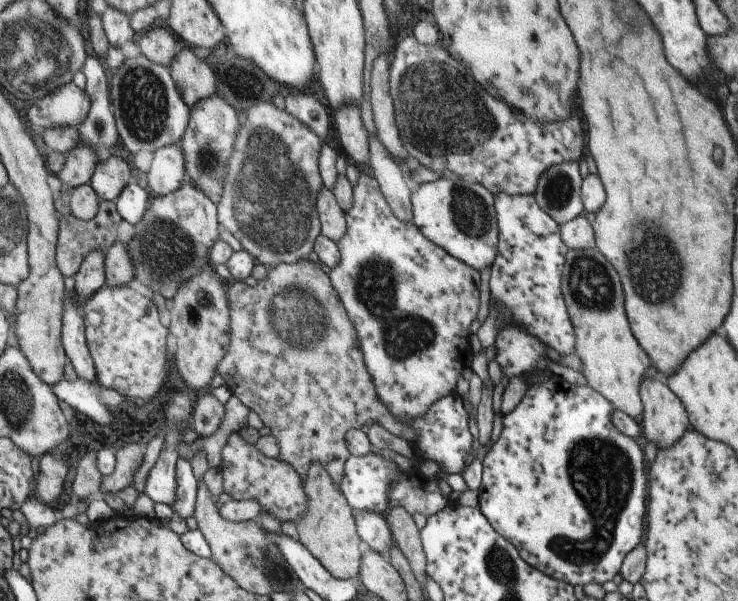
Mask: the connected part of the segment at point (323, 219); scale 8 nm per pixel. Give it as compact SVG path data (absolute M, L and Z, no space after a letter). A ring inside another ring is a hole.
M322 186L315 196L315 208L320 224L320 234L337 242L346 230L344 211L337 206L333 193Z

